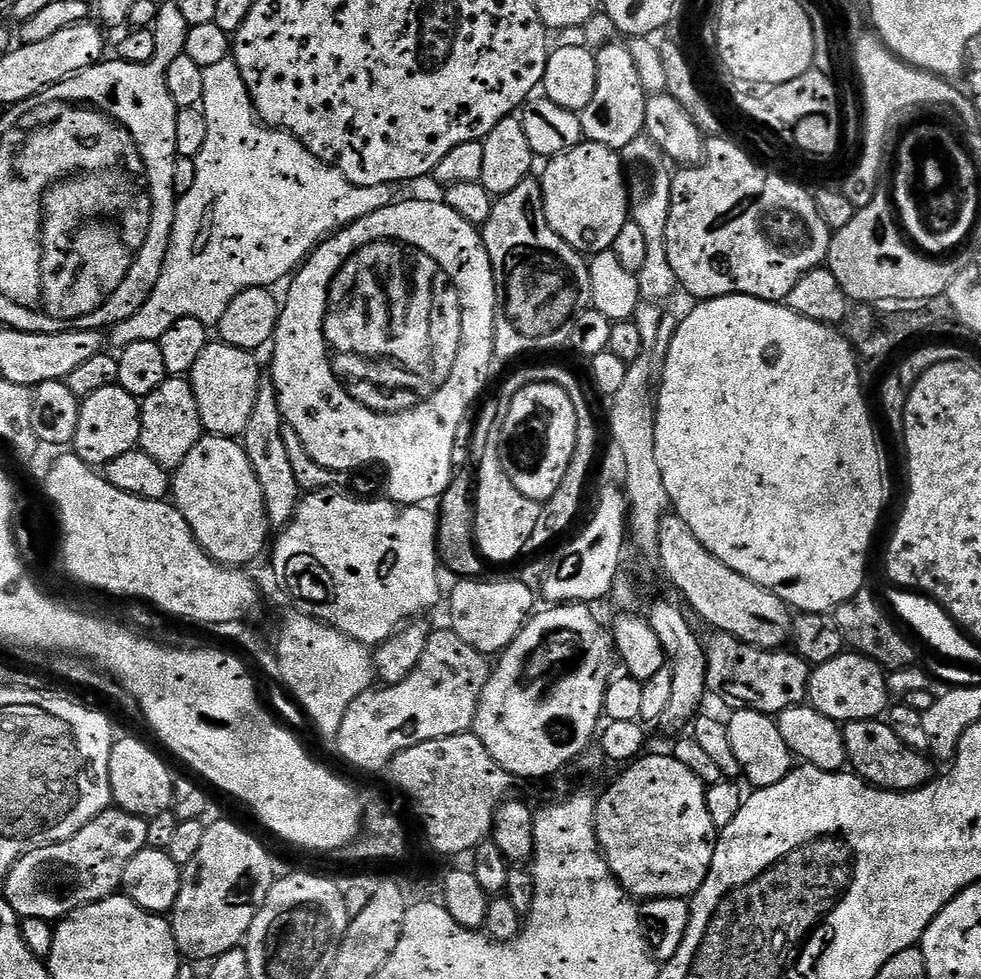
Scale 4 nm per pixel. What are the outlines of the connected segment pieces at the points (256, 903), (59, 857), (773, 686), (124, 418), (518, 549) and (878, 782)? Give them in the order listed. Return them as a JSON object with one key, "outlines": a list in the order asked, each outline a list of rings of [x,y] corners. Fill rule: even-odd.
{"outlines":[[[[228,820],[209,823],[198,854],[183,865],[178,902],[174,902],[170,913],[181,957],[192,962],[211,962],[226,954],[226,950],[241,947],[273,883],[272,860],[246,829]]],[[[115,806],[98,814],[78,834],[57,844],[44,844],[24,853],[2,882],[3,899],[21,918],[59,922],[87,904],[105,900],[120,888],[126,862],[148,847],[148,820]]],[[[713,631],[712,637],[706,640],[706,651],[708,653],[708,665],[706,666],[706,682],[708,683],[708,692],[711,695],[716,695],[718,699],[724,704],[729,704],[729,709],[735,710],[738,708],[745,708],[746,710],[758,710],[762,714],[771,716],[773,718],[780,715],[780,713],[790,710],[794,706],[805,703],[808,698],[808,683],[812,677],[812,668],[800,656],[796,655],[792,650],[773,650],[770,648],[756,648],[752,644],[742,642],[738,638],[734,638],[725,632]]],[[[106,386],[106,390],[97,390],[80,401],[78,430],[71,443],[74,454],[82,458],[82,462],[103,466],[137,447],[140,442],[140,405],[137,397],[126,394],[126,390],[119,386]]],[[[488,439],[485,453],[478,459],[480,469],[474,472],[474,503],[476,505],[476,546],[489,565],[508,564],[525,555],[524,547],[538,526],[541,501],[526,498],[510,478],[506,478],[500,465],[500,446],[495,439]]],[[[883,719],[849,720],[843,730],[848,764],[864,783],[889,792],[912,792],[933,779],[933,761],[925,753],[910,750],[910,746],[906,746],[902,738],[897,738]]]]}

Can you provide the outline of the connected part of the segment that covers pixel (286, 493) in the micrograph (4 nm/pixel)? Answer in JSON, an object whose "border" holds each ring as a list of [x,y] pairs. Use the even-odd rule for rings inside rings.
{"border":[[[270,378],[261,379],[254,410],[250,410],[250,422],[244,431],[242,443],[244,453],[250,458],[250,466],[254,466],[258,486],[262,486],[262,498],[266,506],[268,523],[276,530],[283,530],[292,521],[296,507],[300,505],[302,499],[300,487],[294,478],[294,469],[290,467],[290,454],[286,454],[286,442],[282,438],[284,424],[274,382]]]}

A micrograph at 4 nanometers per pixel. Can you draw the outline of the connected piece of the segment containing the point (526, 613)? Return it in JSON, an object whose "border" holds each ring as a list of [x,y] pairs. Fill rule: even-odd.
{"border":[[[464,578],[453,586],[452,597],[448,600],[448,616],[452,619],[450,628],[462,642],[470,642],[474,650],[499,654],[510,647],[533,615],[532,592],[520,580],[484,579]]]}

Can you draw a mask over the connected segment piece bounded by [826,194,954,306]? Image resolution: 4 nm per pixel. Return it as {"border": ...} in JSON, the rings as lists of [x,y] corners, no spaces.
{"border":[[[876,194],[872,201],[859,209],[854,219],[842,230],[834,233],[828,247],[826,266],[838,278],[838,286],[848,295],[849,301],[859,302],[864,306],[880,306],[883,300],[920,300],[916,302],[931,302],[939,300],[948,291],[954,275],[954,268],[943,264],[943,259],[933,258],[917,250],[906,239],[901,225],[898,223],[894,204],[887,195]]]}

